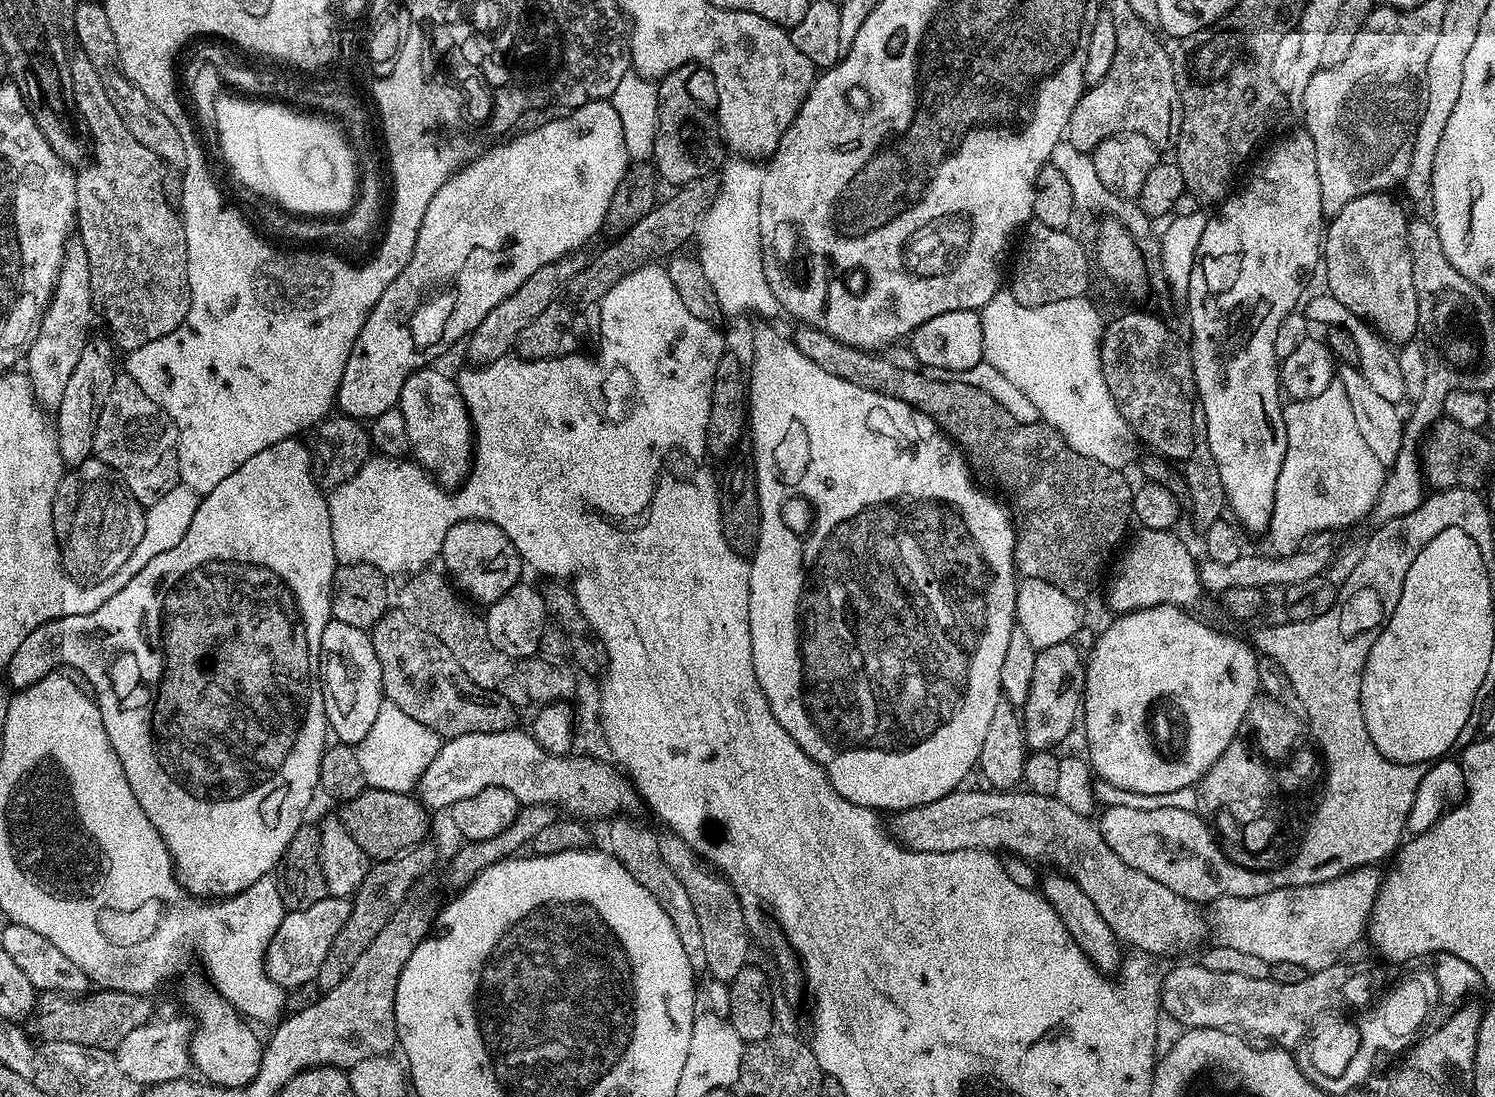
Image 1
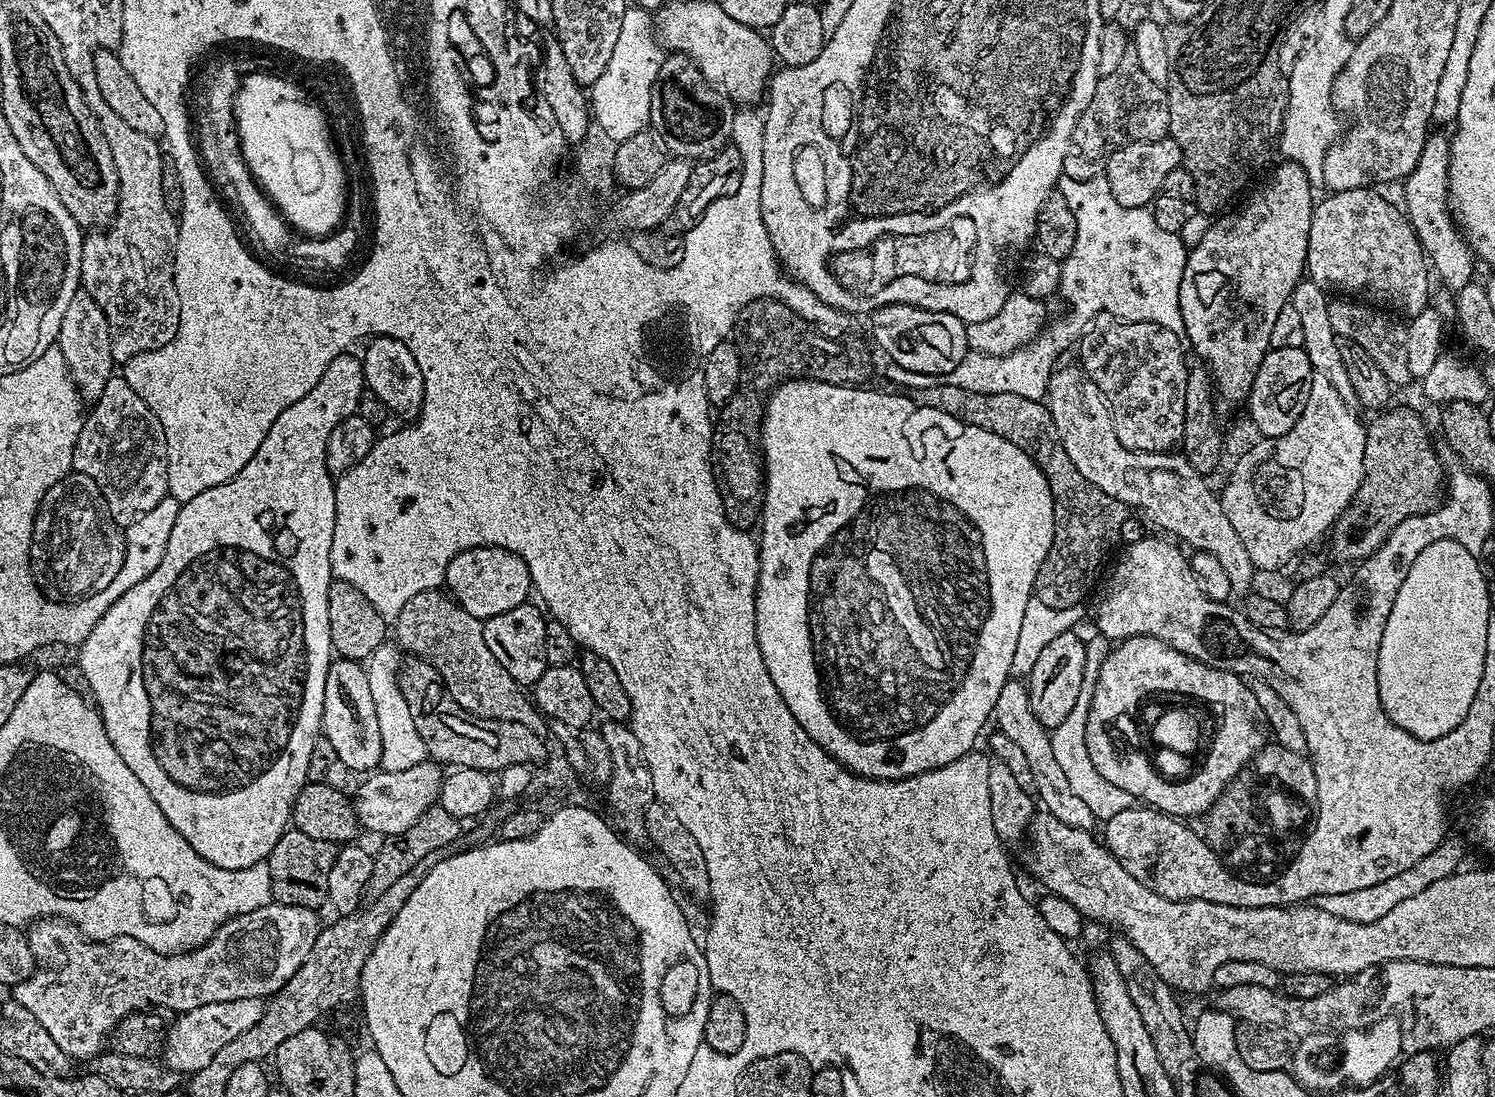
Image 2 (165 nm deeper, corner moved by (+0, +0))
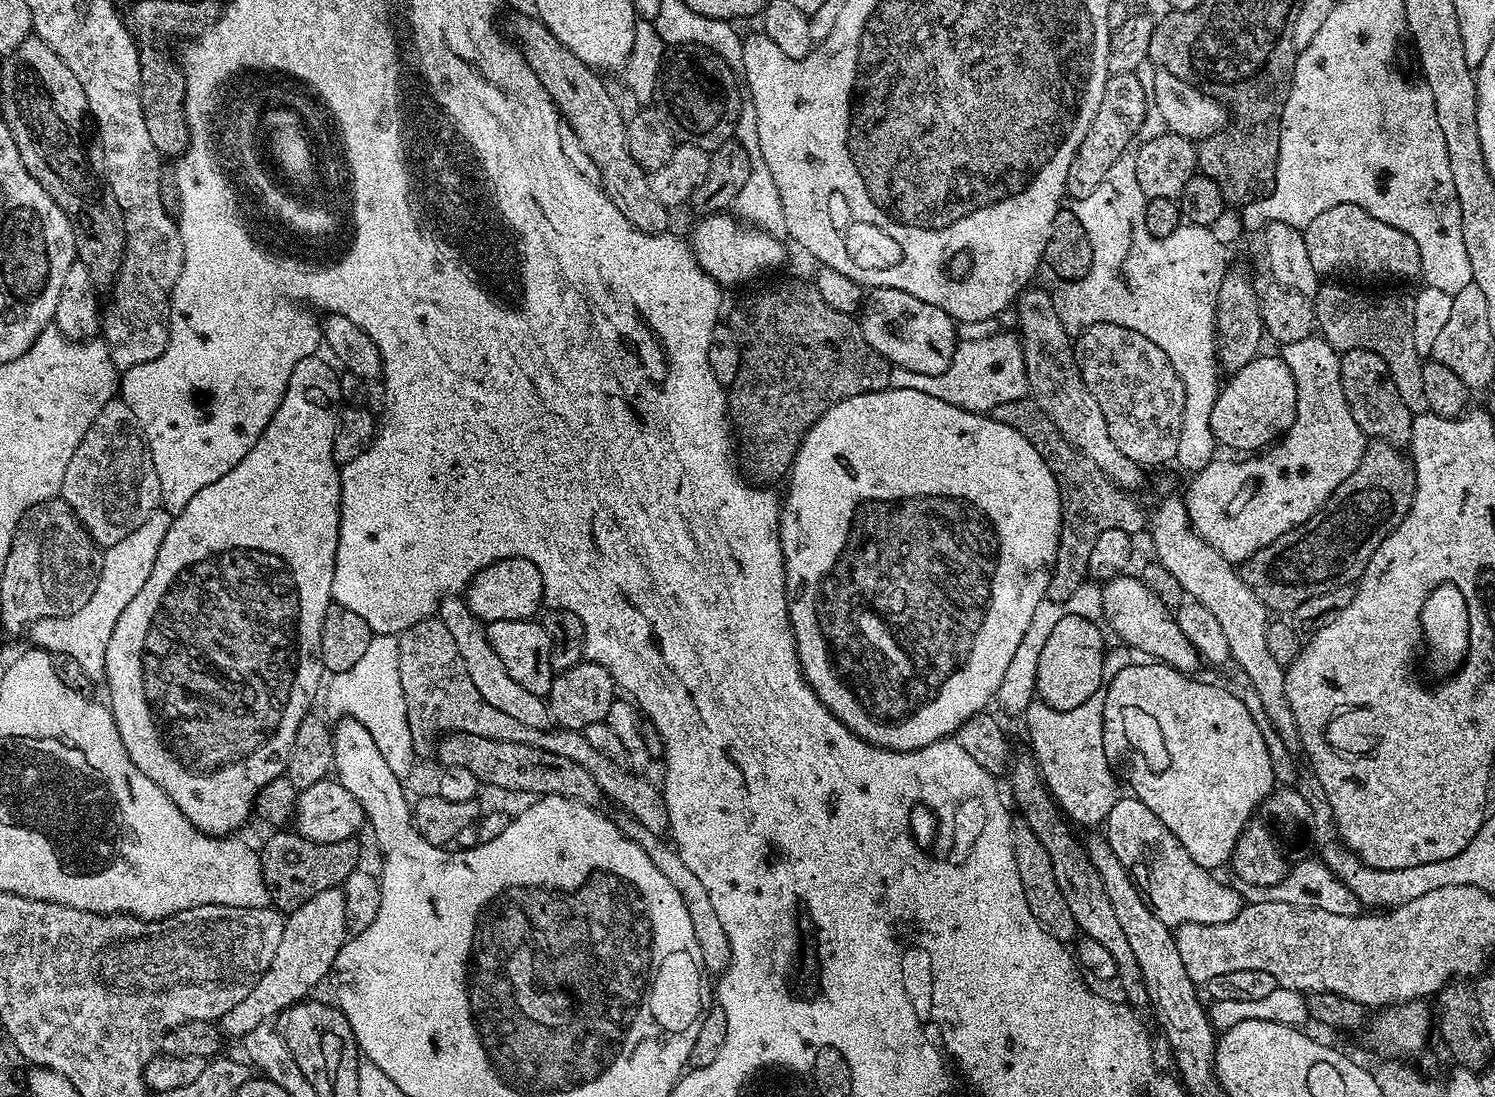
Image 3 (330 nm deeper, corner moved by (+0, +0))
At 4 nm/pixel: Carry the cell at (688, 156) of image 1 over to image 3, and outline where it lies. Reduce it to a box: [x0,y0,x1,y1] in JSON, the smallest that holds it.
[654,44,742,153]

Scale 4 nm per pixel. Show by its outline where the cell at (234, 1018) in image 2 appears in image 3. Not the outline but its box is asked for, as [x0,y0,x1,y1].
[218,887,348,1038]

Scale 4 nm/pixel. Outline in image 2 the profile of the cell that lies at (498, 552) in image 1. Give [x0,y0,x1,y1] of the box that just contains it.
[444,548,533,622]

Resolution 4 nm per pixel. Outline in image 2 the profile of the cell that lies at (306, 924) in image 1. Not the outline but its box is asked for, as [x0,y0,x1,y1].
[14,902,322,1062]

